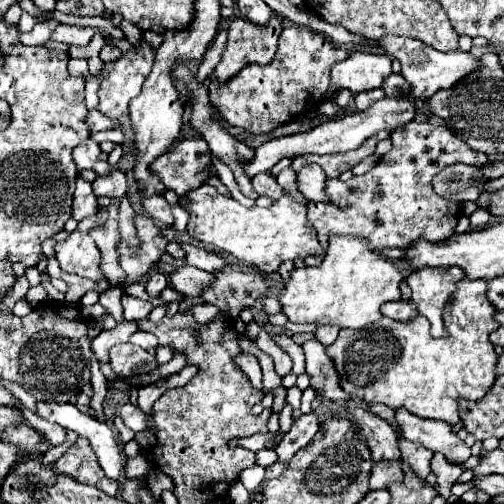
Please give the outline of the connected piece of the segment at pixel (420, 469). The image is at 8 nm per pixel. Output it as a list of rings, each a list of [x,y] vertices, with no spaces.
[[[400,439],[398,447],[402,451],[402,461],[412,465],[420,479],[426,479],[430,475],[430,459],[434,453],[430,449],[424,449],[420,443],[412,443],[406,439]]]

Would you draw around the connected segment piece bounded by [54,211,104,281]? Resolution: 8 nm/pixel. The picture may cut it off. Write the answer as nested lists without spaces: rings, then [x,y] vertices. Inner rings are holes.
[[[98,211],[96,215],[82,219],[74,233],[68,235],[66,241],[60,241],[54,245],[56,259],[60,263],[60,269],[66,273],[76,273],[82,277],[88,277],[92,281],[98,281],[102,275],[100,271],[100,251],[96,243],[92,243],[88,231],[92,225],[104,221],[104,211]]]

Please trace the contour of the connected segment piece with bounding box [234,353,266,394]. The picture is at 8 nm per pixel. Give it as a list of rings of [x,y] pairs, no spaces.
[[[238,353],[238,357],[234,359],[236,365],[240,365],[244,369],[244,373],[248,375],[248,379],[252,381],[252,385],[256,389],[260,389],[262,393],[266,393],[264,385],[262,385],[262,371],[260,371],[260,363],[254,355],[248,355],[248,353]]]

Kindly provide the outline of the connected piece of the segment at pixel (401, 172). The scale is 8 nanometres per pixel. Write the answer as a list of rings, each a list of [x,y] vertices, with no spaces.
[[[416,115],[404,129],[392,133],[392,149],[380,157],[380,161],[364,175],[352,177],[350,181],[340,179],[328,179],[326,183],[326,195],[330,195],[332,203],[316,203],[308,201],[308,221],[318,231],[320,245],[326,249],[330,235],[356,235],[360,239],[368,241],[368,247],[372,251],[380,251],[384,247],[400,247],[406,249],[416,239],[428,239],[432,243],[448,239],[458,225],[460,209],[458,203],[446,201],[432,189],[432,177],[452,163],[466,163],[466,165],[484,165],[486,155],[476,153],[466,143],[462,143],[448,127],[444,125],[432,125],[426,115]]]

